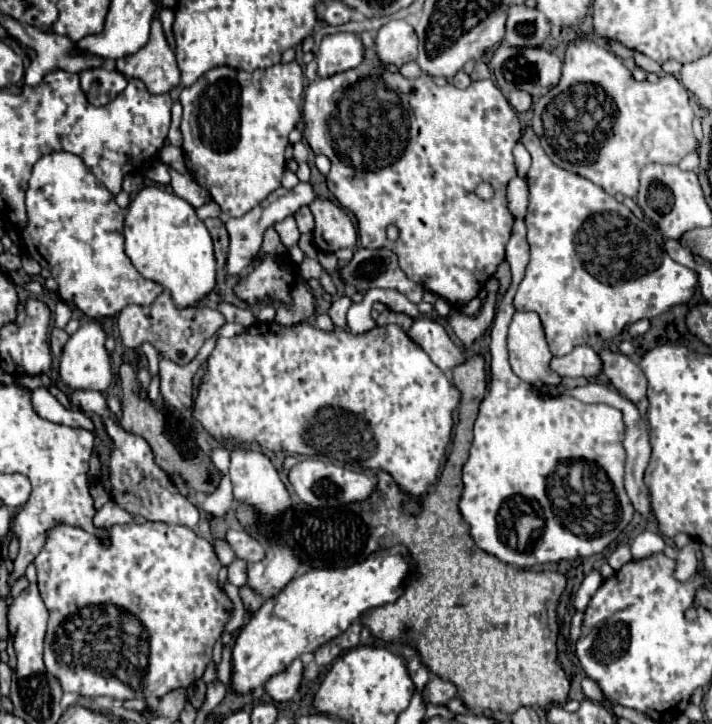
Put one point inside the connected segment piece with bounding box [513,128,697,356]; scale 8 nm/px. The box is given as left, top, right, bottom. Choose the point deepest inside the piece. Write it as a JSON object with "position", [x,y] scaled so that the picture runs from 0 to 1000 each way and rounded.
{"position":[834,370]}

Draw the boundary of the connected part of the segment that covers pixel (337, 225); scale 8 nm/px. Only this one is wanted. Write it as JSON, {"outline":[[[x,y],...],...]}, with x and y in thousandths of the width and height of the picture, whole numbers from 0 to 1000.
{"outline":[[[442,273],[434,282],[442,298],[440,337],[448,348],[473,348],[479,343],[499,343],[501,318],[493,301],[468,279]]]}

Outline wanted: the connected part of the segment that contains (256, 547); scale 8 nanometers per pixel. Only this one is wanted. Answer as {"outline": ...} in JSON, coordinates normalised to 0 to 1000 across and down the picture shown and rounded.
{"outline":[[[319,732],[316,749],[330,762],[330,771],[344,773],[347,779],[364,776],[367,771],[372,771],[372,757],[341,732]]]}

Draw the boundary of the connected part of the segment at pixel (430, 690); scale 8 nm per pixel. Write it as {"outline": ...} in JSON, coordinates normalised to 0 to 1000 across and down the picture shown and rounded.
{"outline":[[[603,934],[603,942],[600,948],[594,950],[594,970],[597,972],[628,972],[628,967],[639,964],[642,956],[639,956],[639,948],[633,942],[625,942],[614,934]]]}

